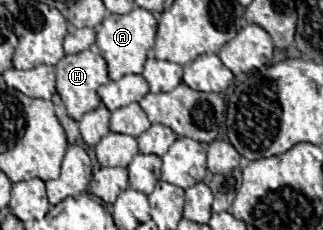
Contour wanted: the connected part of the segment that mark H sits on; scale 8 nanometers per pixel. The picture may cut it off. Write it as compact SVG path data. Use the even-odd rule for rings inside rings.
M96 48L64 56L56 64L56 90L74 120L100 106L96 90L108 80L106 62Z

